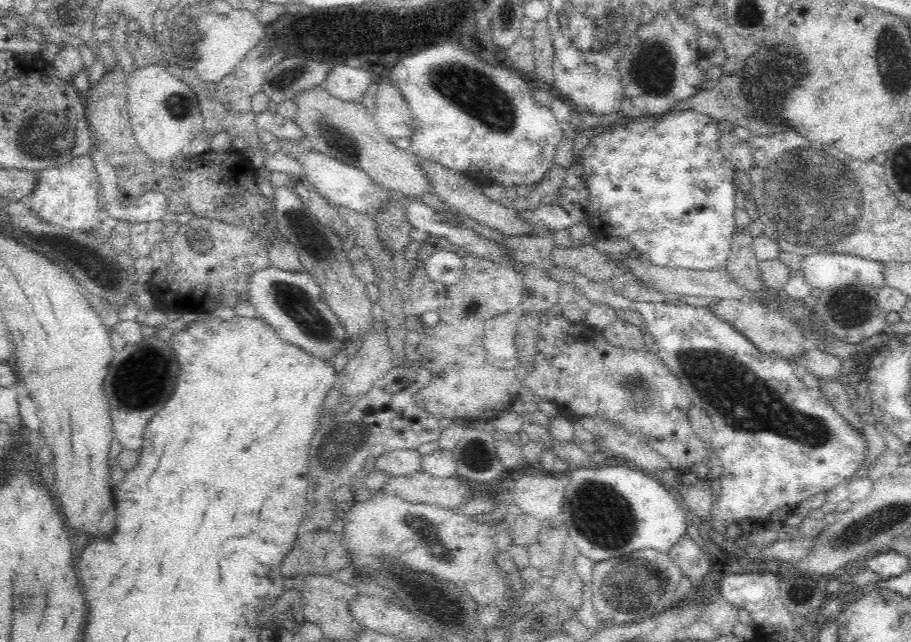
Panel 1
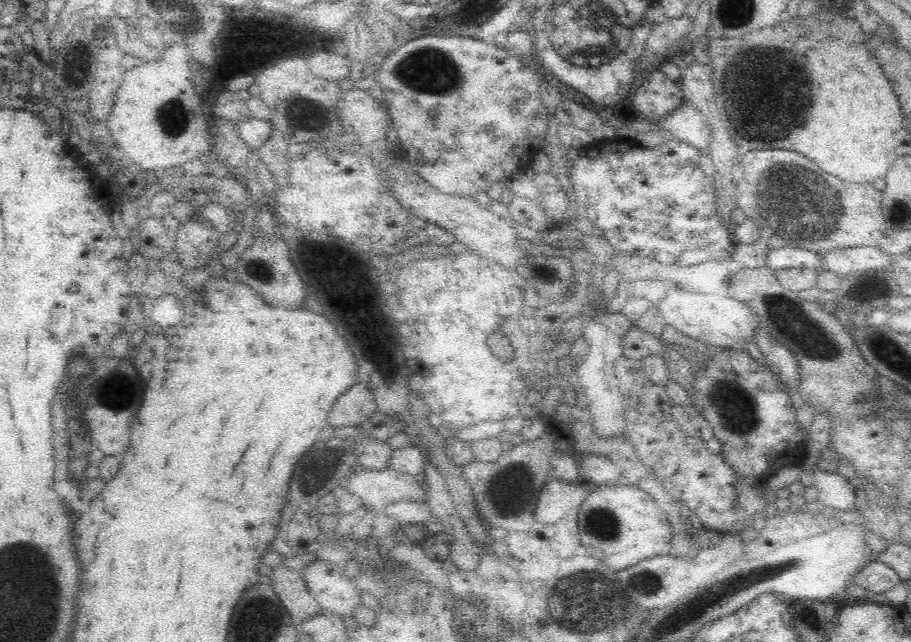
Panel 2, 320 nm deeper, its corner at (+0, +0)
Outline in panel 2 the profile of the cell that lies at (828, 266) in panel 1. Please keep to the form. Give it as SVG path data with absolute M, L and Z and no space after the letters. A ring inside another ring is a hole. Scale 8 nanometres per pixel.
M770 247L764 260L770 270L782 270L784 268L816 268L816 270L820 270L822 268L818 254L808 252L808 250L800 250L798 247Z

